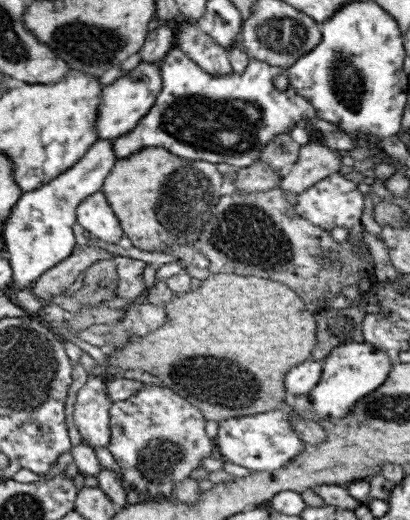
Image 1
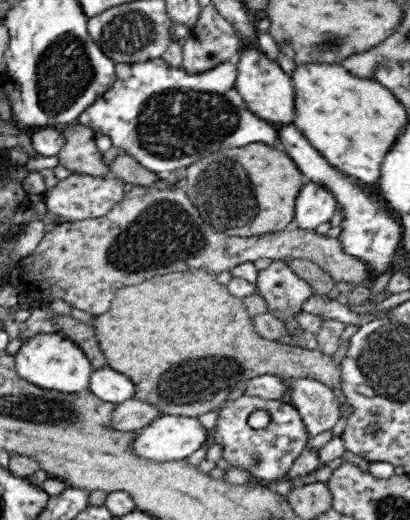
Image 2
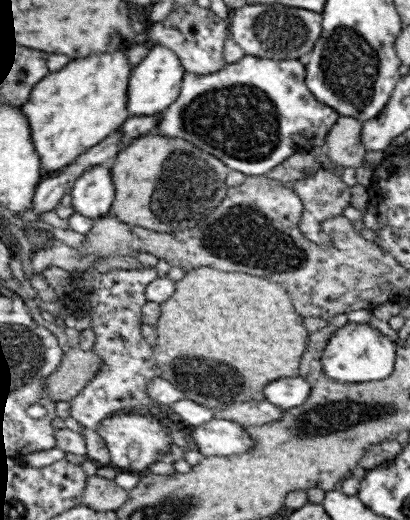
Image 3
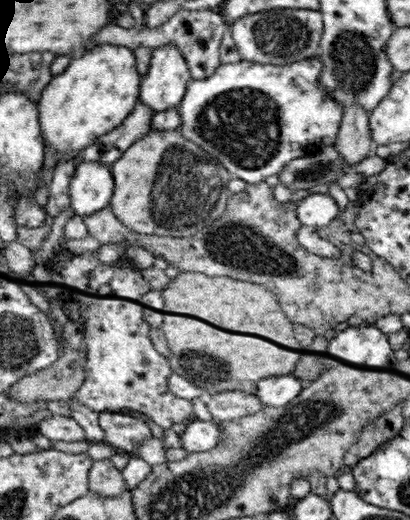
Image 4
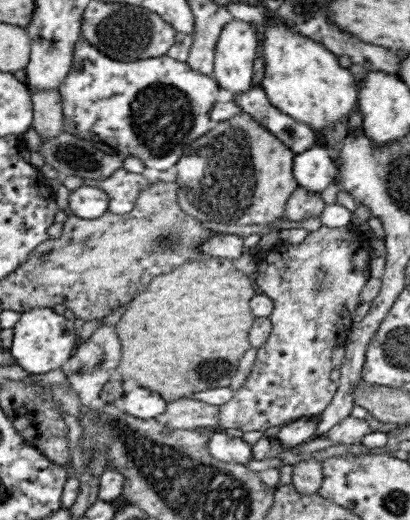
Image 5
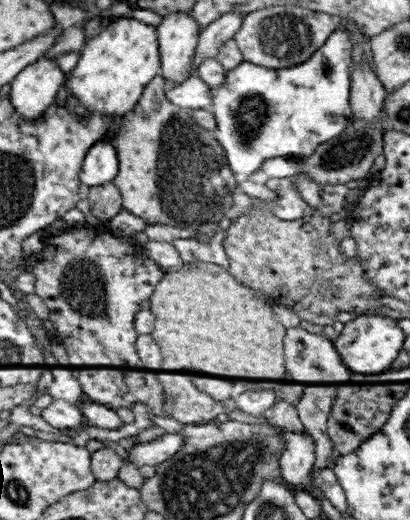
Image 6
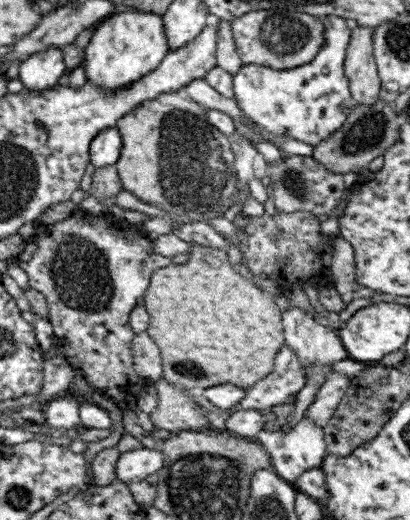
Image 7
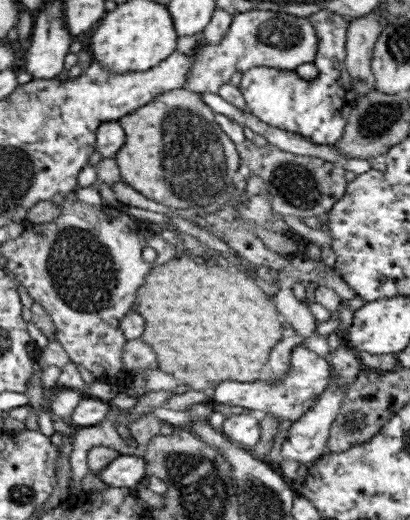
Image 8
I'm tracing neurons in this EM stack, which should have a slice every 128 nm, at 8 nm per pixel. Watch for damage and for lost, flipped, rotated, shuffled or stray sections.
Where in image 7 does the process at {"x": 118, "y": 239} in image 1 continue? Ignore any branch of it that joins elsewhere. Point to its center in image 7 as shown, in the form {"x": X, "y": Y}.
{"x": 104, "y": 149}

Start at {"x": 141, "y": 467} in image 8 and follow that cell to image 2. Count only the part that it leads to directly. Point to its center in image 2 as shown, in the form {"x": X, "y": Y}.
{"x": 171, "y": 438}

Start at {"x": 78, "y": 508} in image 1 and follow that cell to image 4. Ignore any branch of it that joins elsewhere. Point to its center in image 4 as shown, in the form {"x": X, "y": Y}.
{"x": 104, "y": 480}

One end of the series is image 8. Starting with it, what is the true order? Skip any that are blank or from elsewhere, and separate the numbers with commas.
8, 7, 6, 5, 4, 3, 2, 1

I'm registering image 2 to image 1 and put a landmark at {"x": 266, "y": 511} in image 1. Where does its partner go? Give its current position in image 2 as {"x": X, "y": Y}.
{"x": 143, "y": 511}

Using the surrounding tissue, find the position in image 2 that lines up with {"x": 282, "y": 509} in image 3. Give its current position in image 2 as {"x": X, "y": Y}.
{"x": 127, "y": 509}

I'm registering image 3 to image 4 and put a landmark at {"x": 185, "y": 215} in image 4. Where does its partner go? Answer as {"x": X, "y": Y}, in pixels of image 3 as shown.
{"x": 187, "y": 208}

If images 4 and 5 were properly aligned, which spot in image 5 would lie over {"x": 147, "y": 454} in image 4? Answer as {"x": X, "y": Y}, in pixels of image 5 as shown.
{"x": 264, "y": 461}

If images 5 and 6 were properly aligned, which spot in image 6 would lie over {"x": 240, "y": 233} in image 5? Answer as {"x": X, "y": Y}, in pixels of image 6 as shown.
{"x": 169, "y": 240}

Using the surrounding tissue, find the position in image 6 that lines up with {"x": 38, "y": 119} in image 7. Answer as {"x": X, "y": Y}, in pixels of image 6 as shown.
{"x": 38, "y": 124}

